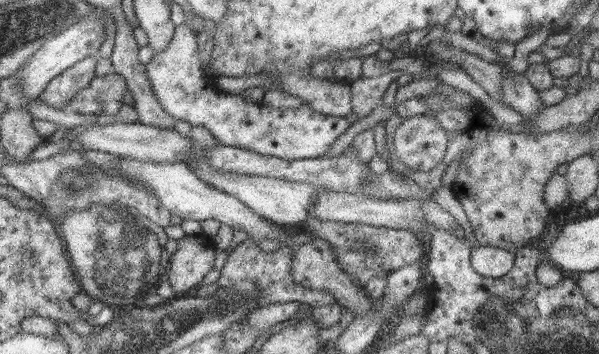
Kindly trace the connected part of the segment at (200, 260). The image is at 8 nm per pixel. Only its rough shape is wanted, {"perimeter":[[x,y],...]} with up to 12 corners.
{"perimeter":[[213,238],[178,240],[168,281],[177,296],[201,285],[216,258]]}

